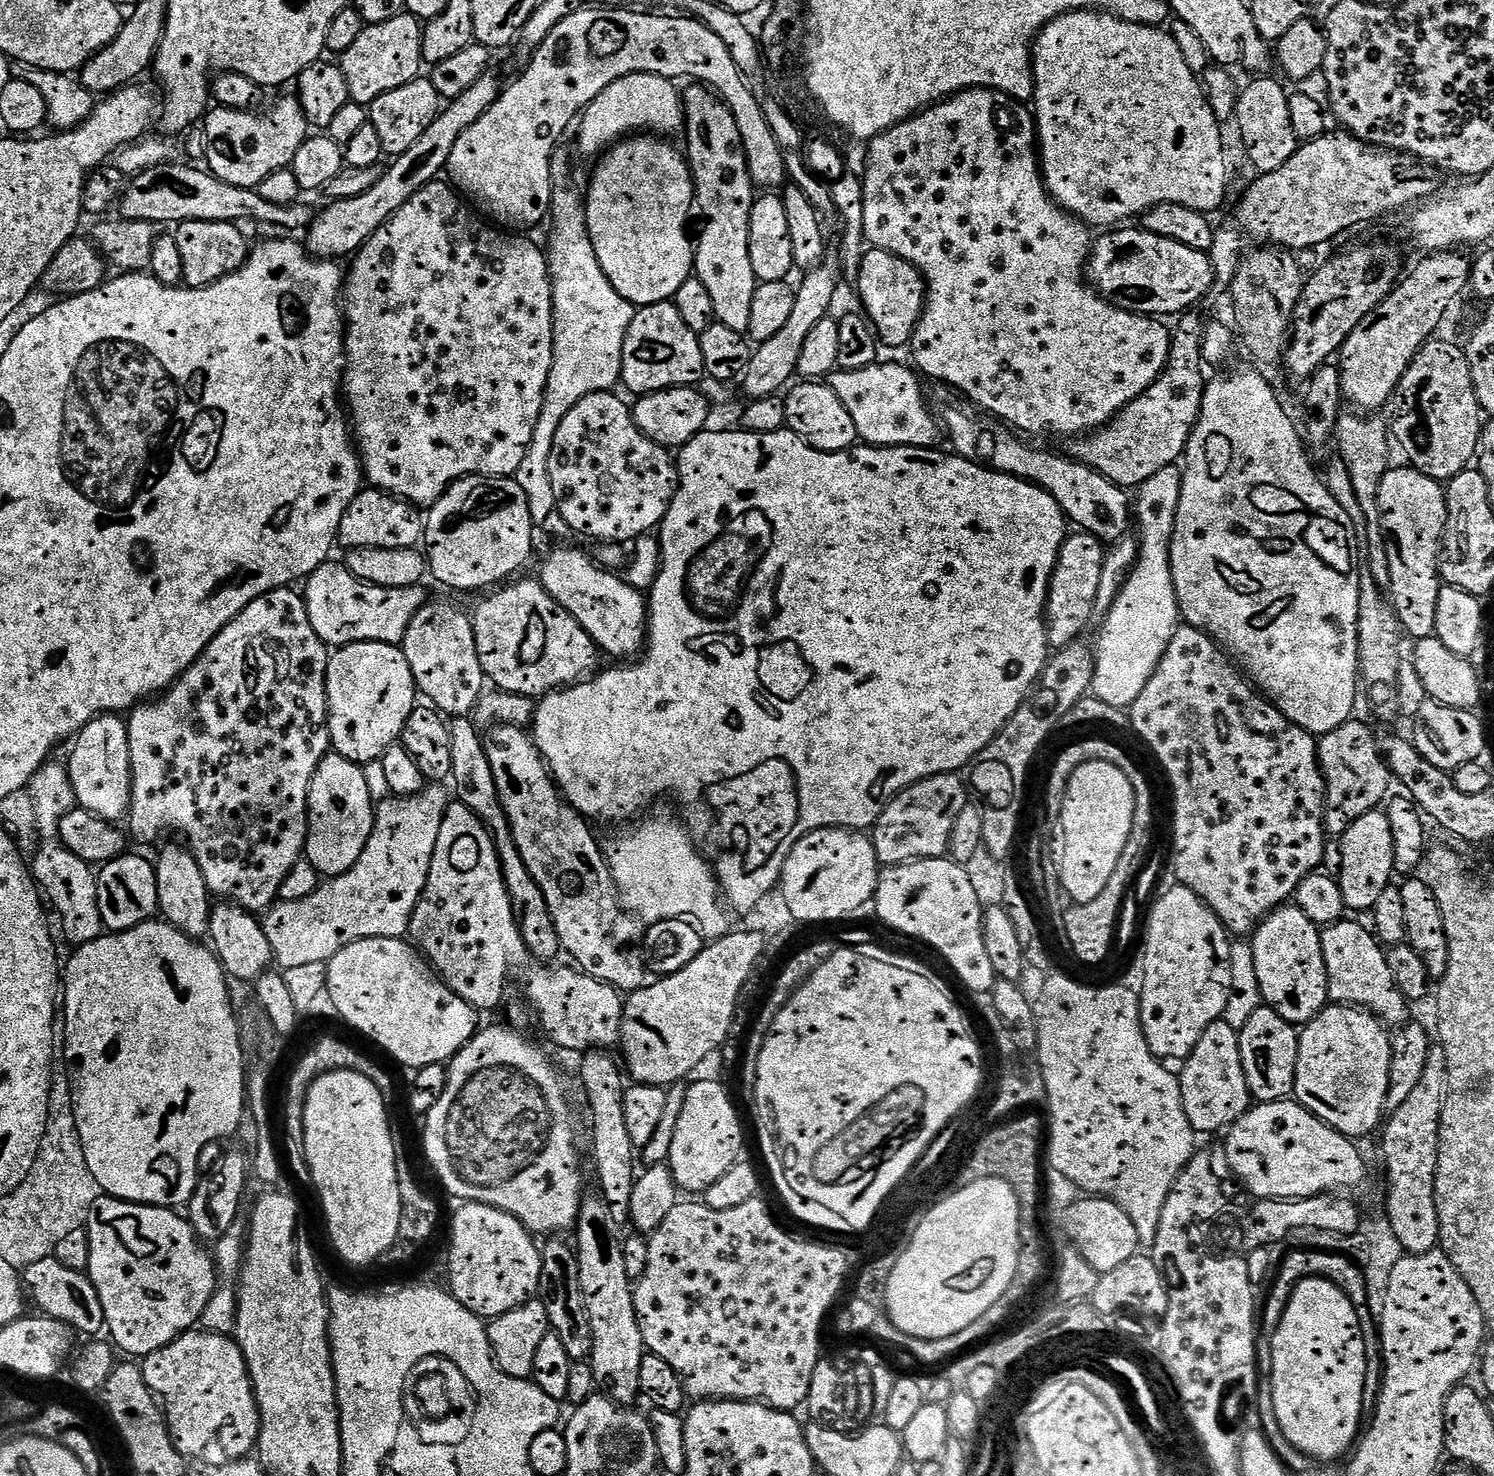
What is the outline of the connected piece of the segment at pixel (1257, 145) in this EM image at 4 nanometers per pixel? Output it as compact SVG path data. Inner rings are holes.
M1256 78L1253 84L1248 84L1243 86L1242 91L1237 95L1236 98L1236 110L1234 115L1234 124L1237 124L1240 127L1240 140L1244 143L1244 152L1248 155L1248 160L1253 164L1257 169L1255 170L1257 173L1263 174L1266 172L1273 172L1274 170L1278 170L1278 166L1286 166L1286 162L1290 162L1290 158L1294 158L1294 154L1296 153L1298 147L1298 141L1296 135L1294 134L1294 126L1290 126L1290 106L1288 105L1289 93L1287 91L1284 92L1284 88L1279 84L1276 80L1260 80L1264 78Z

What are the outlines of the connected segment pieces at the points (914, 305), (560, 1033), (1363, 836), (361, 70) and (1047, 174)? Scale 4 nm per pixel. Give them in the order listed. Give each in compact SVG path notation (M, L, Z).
M869 247L862 260L861 272L854 283L860 291L863 315L872 325L879 343L888 348L911 345L912 335L924 312L926 285L924 276L910 262L881 248Z
M449 803L442 818L442 830L438 830L438 846L434 846L434 858L430 862L426 886L416 909L412 912L408 932L415 947L426 957L436 975L455 996L465 1000L471 1008L484 1013L498 1007L500 1003L503 1005L504 991L508 988L508 975L517 968L524 979L524 992L528 995L527 1003L531 1011L540 1015L541 1026L548 1031L549 1038L558 1047L584 1054L589 1050L608 1050L619 1045L624 1021L624 1000L621 993L575 967L556 968L557 966L549 966L533 959L523 942L518 913L512 905L503 878L503 868L492 834L478 814L464 804Z
M1377 810L1362 814L1350 830L1346 830L1339 837L1340 844L1340 872L1338 879L1345 909L1366 911L1372 909L1386 890L1393 883L1392 876L1396 872L1394 862L1394 834L1390 834L1390 822L1387 811Z
M407 14L390 18L390 22L365 26L354 46L338 56L342 74L346 74L346 86L350 86L349 101L367 106L374 98L382 98L386 90L398 90L398 86L406 86L406 82L417 79L424 64L423 33L421 21Z
M1085 10L1082 12L1067 12L1064 16L1054 18L1046 25L1036 38L1036 43L1032 46L1032 73L1034 74L1034 82L1036 90L1034 93L1034 115L1036 117L1036 127L1038 129L1038 156L1042 175L1044 178L1044 187L1048 189L1049 196L1056 201L1060 207L1065 208L1067 212L1084 221L1089 226L1095 224L1112 224L1108 226L1116 226L1121 222L1128 222L1131 216L1139 217L1141 214L1149 212L1154 206L1159 204L1181 204L1195 212L1203 212L1212 214L1215 208L1220 208L1224 204L1224 191L1228 188L1228 164L1224 161L1224 140L1220 137L1220 129L1222 124L1219 122L1211 109L1210 102L1205 96L1205 89L1201 77L1197 73L1190 70L1190 66L1186 66L1186 58L1182 58L1182 50L1178 50L1178 42L1174 42L1171 31L1165 30L1160 26L1150 24L1131 24L1121 18L1121 16L1113 16L1111 12L1103 10Z

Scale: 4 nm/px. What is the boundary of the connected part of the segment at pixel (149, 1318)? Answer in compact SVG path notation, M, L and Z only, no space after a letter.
M102 1194L92 1204L86 1227L90 1238L90 1262L86 1274L91 1278L94 1290L98 1290L98 1298L102 1298L102 1310L104 1311L107 1335L110 1337L111 1343L123 1355L124 1352L128 1355L125 1357L143 1358L148 1356L154 1350L177 1340L183 1332L193 1331L200 1324L202 1314L206 1310L206 1304L210 1302L210 1298L216 1289L216 1261L213 1253L209 1249L208 1252L204 1249L207 1247L201 1243L196 1231L193 1230L191 1224L179 1211L171 1208L155 1208L153 1204L134 1204L131 1200L115 1200L113 1196Z

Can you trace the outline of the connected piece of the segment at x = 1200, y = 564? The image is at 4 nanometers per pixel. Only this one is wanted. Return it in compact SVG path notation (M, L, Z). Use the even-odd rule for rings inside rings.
M1236 368L1228 377L1209 379L1204 386L1204 397L1196 425L1182 457L1180 497L1170 544L1170 566L1183 623L1205 632L1233 657L1241 656L1245 664L1243 667L1250 673L1251 683L1275 703L1287 720L1302 726L1302 730L1319 738L1353 719L1355 713L1352 711L1356 708L1356 688L1358 692L1358 685L1361 683L1358 646L1361 569L1356 568L1358 525L1350 518L1350 514L1346 514L1346 510L1342 510L1342 506L1338 506L1334 494L1330 494L1324 484L1321 473L1318 474L1312 469L1304 448L1306 449L1306 444L1297 421L1295 424L1284 413L1271 382L1262 373L1255 372L1252 368Z

